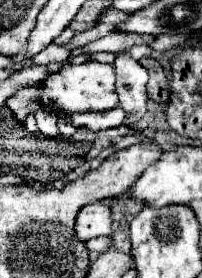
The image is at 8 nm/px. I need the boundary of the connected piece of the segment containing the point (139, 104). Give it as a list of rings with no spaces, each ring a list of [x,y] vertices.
[[[122,54],[116,58],[114,62],[116,68],[116,92],[120,96],[120,106],[126,112],[138,112],[136,120],[132,120],[132,128],[136,126],[136,122],[144,116],[146,112],[146,82],[148,82],[148,72],[146,68],[132,60],[128,54]]]

